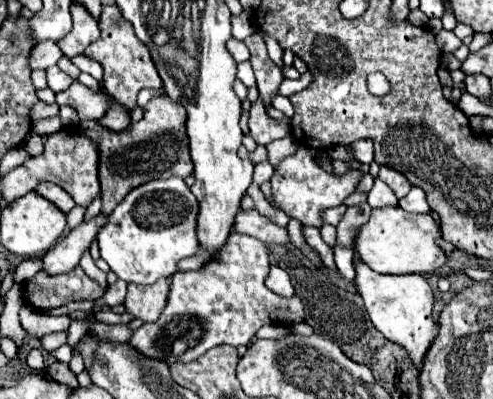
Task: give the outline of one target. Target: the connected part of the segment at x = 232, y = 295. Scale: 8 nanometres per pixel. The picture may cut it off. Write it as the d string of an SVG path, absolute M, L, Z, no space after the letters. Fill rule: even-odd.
M232 233L218 261L212 261L198 271L176 273L172 277L168 305L160 319L134 331L130 345L134 345L140 353L146 353L146 357L168 363L174 359L190 363L220 343L234 343L234 347L248 345L262 325L276 323L270 319L268 311L292 309L292 323L304 321L306 311L298 297L284 299L266 289L264 277L270 267L268 261L270 253L262 241Z

